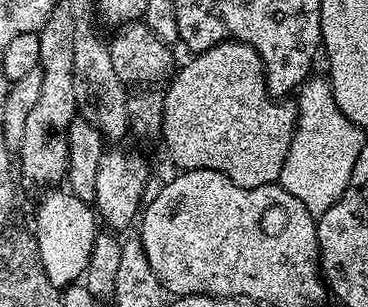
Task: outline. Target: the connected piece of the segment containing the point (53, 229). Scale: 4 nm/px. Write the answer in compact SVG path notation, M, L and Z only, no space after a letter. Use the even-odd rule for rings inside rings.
M60 188L47 192L50 193L38 206L32 233L38 242L43 268L51 284L65 288L79 281L88 268L90 250L93 249L94 238L98 231L98 218L91 205L82 202L71 192Z

